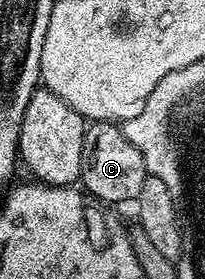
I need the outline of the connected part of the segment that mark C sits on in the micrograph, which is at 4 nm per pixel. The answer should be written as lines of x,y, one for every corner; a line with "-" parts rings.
113,121
93,122
86,130
86,150
82,156
81,184
91,198
99,202
130,201
140,195
144,187
144,179
148,176
146,164
136,147
128,143
121,128

